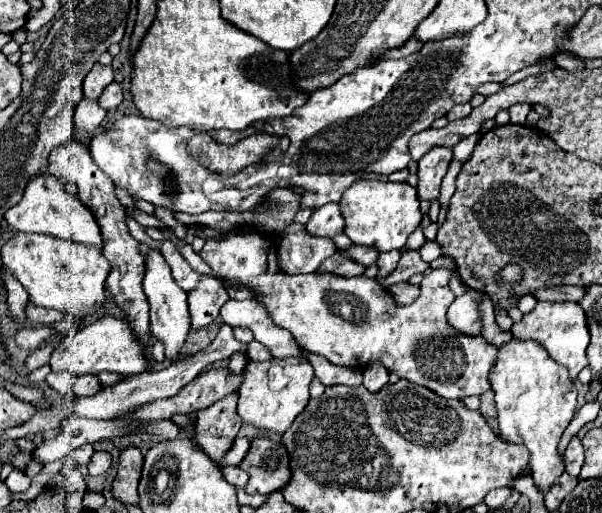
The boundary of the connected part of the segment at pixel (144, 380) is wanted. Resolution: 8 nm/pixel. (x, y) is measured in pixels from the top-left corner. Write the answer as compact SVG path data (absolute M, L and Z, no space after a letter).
M224 325L220 329L218 337L210 343L210 347L206 347L200 353L196 353L194 357L176 361L170 367L164 367L160 371L146 371L146 373L140 373L140 375L132 375L132 377L124 379L122 383L118 383L114 387L100 389L92 397L78 397L76 399L76 409L74 409L72 415L88 417L88 419L116 419L116 417L134 413L136 409L140 409L146 403L152 403L152 401L158 401L158 399L168 399L168 397L176 395L186 383L190 383L198 373L202 373L210 363L220 361L220 359L230 359L234 353L246 353L246 349L248 349L248 345L244 345L244 343L234 339L232 327Z

